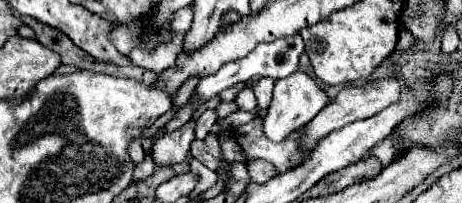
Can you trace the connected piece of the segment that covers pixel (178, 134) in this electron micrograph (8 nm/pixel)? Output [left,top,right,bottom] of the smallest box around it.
[154,120,196,166]

